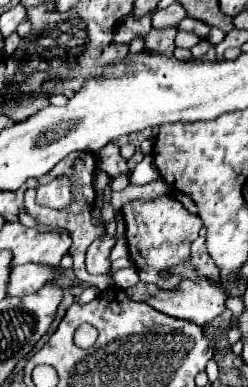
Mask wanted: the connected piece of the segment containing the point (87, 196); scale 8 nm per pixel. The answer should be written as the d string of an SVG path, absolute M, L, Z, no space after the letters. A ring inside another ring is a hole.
M81 152L81 154L69 154L67 158L61 160L61 164L57 164L51 174L47 176L41 176L39 178L39 184L47 184L51 182L55 176L59 174L67 174L71 176L73 180L73 202L67 210L51 210L51 208L43 208L43 206L37 206L35 204L35 190L27 190L25 192L25 210L31 214L33 220L37 220L41 226L51 226L51 228L65 228L67 232L71 232L73 236L73 246L69 250L69 254L73 256L73 272L79 280L87 282L87 284L93 284L97 286L99 290L107 290L113 282L111 278L105 274L105 276L91 276L85 272L85 266L83 266L83 260L85 260L85 250L87 246L95 240L95 238L101 238L101 234L105 234L105 226L103 224L93 224L93 208L95 208L95 190L93 190L93 172L95 172L95 154L89 154L89 152Z

